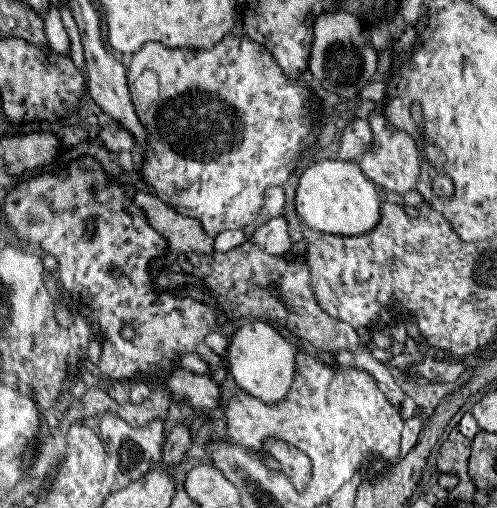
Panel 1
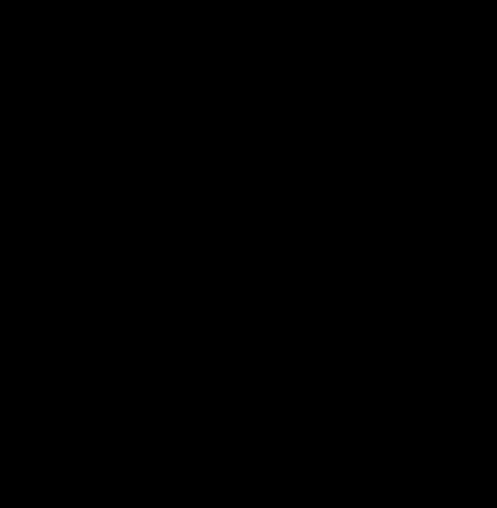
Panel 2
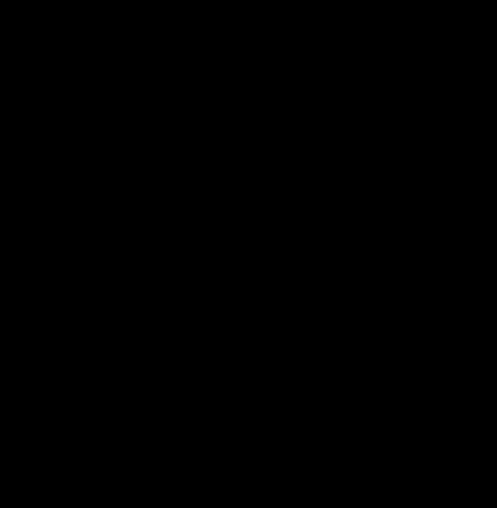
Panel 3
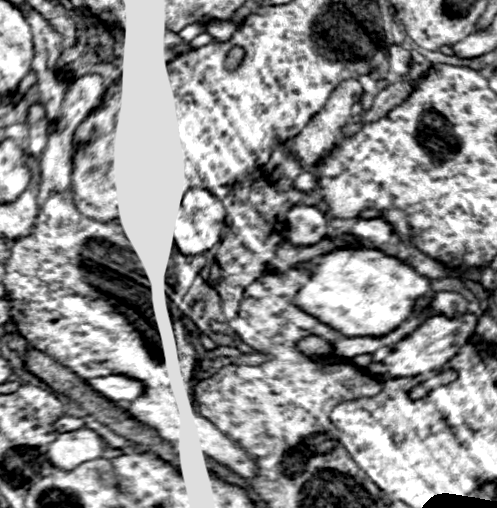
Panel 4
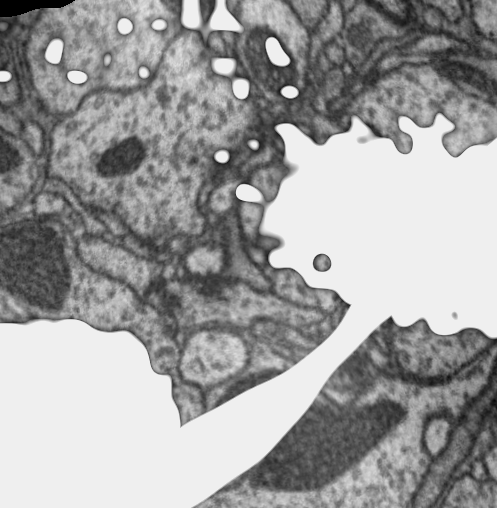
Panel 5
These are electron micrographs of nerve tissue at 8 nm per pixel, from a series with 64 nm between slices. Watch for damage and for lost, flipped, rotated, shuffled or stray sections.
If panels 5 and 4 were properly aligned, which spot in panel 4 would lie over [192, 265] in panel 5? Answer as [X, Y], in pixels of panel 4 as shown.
[302, 203]

